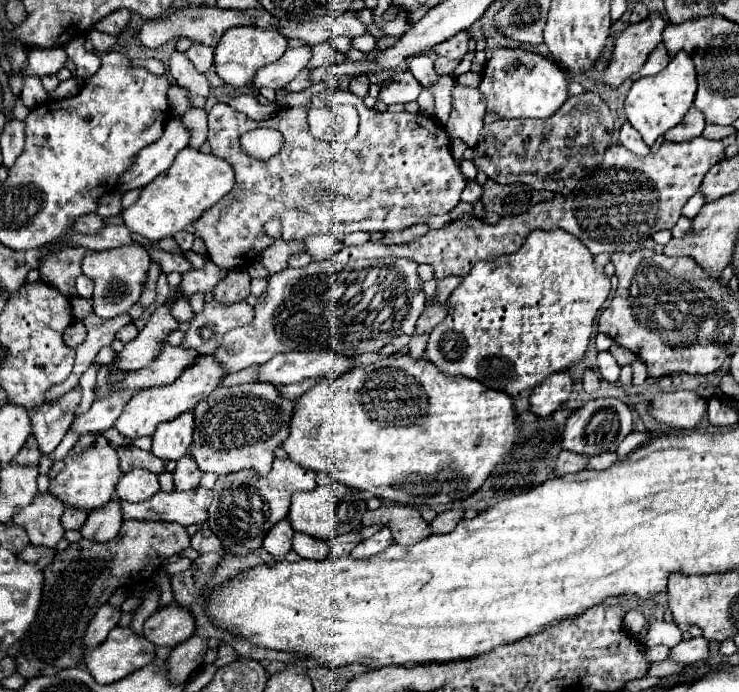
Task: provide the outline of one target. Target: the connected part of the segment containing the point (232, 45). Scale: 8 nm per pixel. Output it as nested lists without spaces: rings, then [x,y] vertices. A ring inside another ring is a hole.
[[[232,27],[228,29],[220,43],[214,49],[214,65],[216,73],[224,79],[224,83],[232,87],[246,87],[252,79],[256,69],[276,61],[288,49],[288,39],[274,31],[274,29],[260,29],[260,27]]]

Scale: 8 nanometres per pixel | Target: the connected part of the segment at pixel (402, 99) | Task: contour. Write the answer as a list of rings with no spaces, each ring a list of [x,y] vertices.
[[[410,71],[396,73],[380,87],[380,99],[384,105],[394,105],[394,103],[410,103],[416,101],[422,91],[422,85],[414,79]]]

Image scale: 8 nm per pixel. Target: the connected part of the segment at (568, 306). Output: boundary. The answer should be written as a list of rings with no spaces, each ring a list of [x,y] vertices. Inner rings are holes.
[[[560,227],[548,231],[534,229],[516,255],[508,255],[500,263],[478,261],[472,267],[452,293],[448,315],[430,333],[424,359],[434,361],[446,375],[464,375],[512,399],[528,399],[542,379],[568,369],[584,357],[594,317],[608,293],[610,277],[606,277],[604,267],[594,263],[594,255],[586,245]]]

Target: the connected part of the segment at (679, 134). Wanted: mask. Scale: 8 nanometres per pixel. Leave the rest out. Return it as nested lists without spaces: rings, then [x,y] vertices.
[[[692,107],[684,121],[680,125],[676,125],[676,129],[670,129],[664,139],[666,141],[674,141],[674,143],[680,143],[680,141],[688,141],[688,139],[694,139],[694,137],[700,137],[702,131],[706,127],[706,121],[704,121],[704,115],[702,111],[698,111],[696,107]]]

